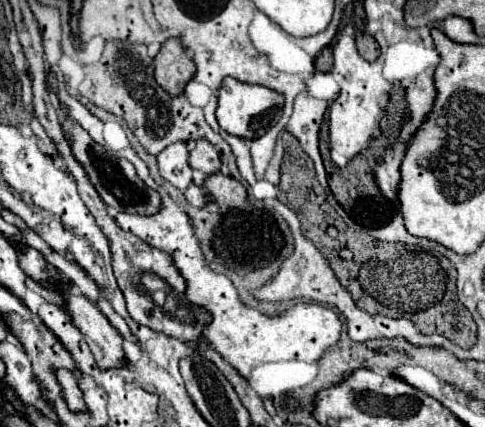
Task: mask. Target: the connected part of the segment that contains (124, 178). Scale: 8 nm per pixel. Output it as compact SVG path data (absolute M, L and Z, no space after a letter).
M66 116L66 124L68 124L70 136L72 136L72 140L74 140L72 152L74 152L76 160L84 166L84 170L88 172L88 176L90 176L94 188L98 190L100 198L102 198L108 206L112 206L112 208L116 208L116 210L120 210L120 212L138 212L138 214L154 214L154 212L158 212L158 208L160 208L160 196L158 196L158 192L152 190L152 188L148 188L148 186L136 176L134 166L132 166L128 160L110 156L104 148L100 148L100 144L96 144L96 142L88 136L86 130L80 128L80 124L76 124L76 122L70 120L68 116Z

